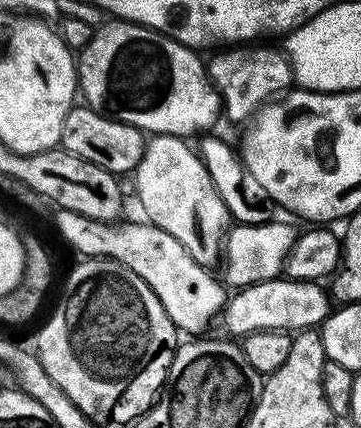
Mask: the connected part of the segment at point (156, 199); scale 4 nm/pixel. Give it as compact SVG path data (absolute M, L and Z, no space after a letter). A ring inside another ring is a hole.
M153 135L142 147L142 158L132 171L134 190L148 222L174 236L202 266L214 268L224 254L232 217L212 182L199 151L184 138Z

